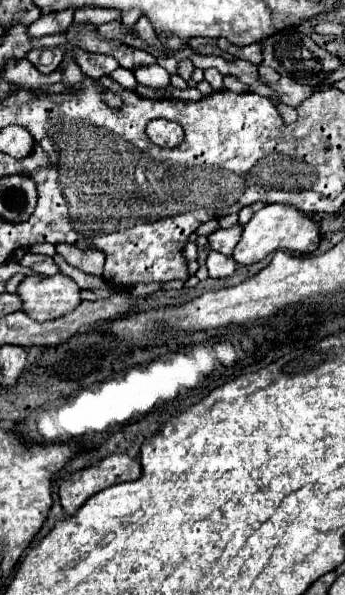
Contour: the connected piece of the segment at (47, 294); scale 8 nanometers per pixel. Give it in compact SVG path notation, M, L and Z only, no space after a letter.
M62 272L54 276L26 276L18 286L18 296L24 302L22 310L38 322L64 316L82 302L78 284Z

